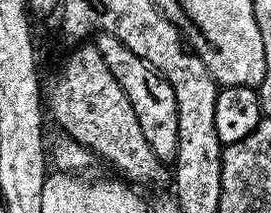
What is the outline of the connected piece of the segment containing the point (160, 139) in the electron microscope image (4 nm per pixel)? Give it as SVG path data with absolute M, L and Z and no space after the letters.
M100 34L94 40L95 47L101 53L105 65L109 65L109 73L117 77L121 89L129 97L129 105L133 105L133 113L137 113L137 125L141 125L141 133L145 141L149 141L149 149L157 153L163 163L174 164L177 157L177 97L169 85L169 81L160 75L154 66L151 67L144 56L133 53L129 45L125 45L115 35Z

